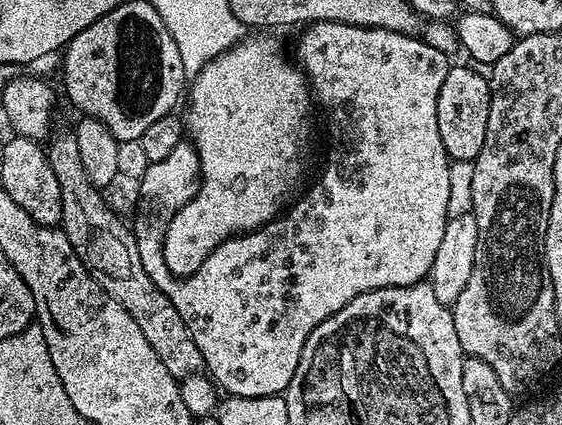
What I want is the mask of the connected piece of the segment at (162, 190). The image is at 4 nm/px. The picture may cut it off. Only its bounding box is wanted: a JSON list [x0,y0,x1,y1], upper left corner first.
[131,22,451,396]

